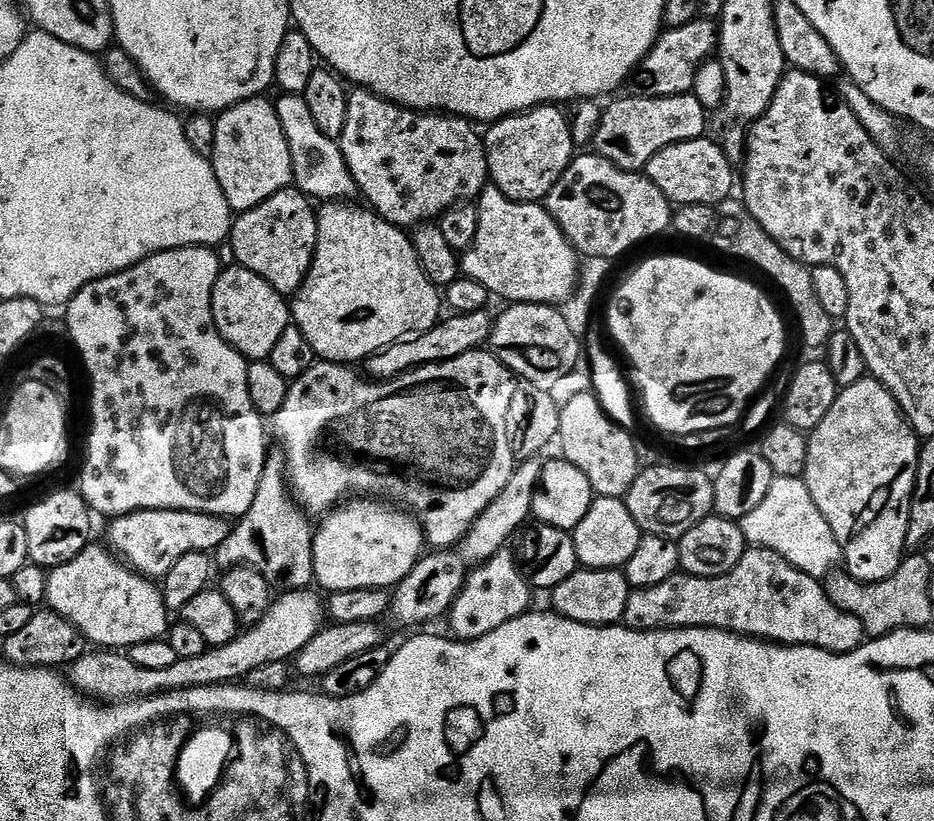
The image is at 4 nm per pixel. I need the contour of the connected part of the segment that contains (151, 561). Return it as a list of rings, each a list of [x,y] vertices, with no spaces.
[[[145,510],[144,512],[131,512],[125,516],[117,516],[111,521],[108,528],[107,547],[123,563],[127,564],[132,571],[137,572],[139,576],[147,576],[153,582],[163,581],[166,574],[185,554],[194,554],[195,552],[215,553],[217,548],[226,542],[226,538],[232,533],[233,525],[225,517],[211,516],[205,512],[187,512],[186,510]]]

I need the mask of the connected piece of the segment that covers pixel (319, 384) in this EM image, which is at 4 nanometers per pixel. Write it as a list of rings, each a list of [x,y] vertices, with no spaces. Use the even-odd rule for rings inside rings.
[[[488,350],[467,352],[453,360],[444,360],[441,364],[423,364],[421,368],[414,368],[411,372],[403,372],[395,380],[372,382],[369,386],[367,379],[359,380],[352,376],[348,380],[349,365],[333,364],[331,362],[316,362],[306,374],[291,381],[288,386],[282,406],[270,418],[270,436],[280,443],[279,451],[284,458],[286,469],[286,483],[297,504],[309,517],[320,518],[332,511],[341,502],[349,498],[379,498],[381,501],[391,501],[395,507],[415,516],[416,521],[424,530],[424,539],[433,549],[447,550],[455,548],[456,543],[468,533],[470,526],[502,494],[506,482],[510,482],[512,469],[518,461],[512,455],[512,447],[508,444],[508,415],[510,402],[514,398],[518,387],[517,377],[506,367],[498,357]],[[348,384],[353,388],[352,397],[348,400]]]

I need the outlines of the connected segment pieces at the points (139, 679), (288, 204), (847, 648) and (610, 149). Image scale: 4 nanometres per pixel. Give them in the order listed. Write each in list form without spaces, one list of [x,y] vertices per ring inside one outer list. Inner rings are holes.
[[[312,590],[299,592],[286,592],[277,595],[268,608],[268,612],[257,624],[251,625],[247,630],[241,631],[235,640],[223,644],[217,648],[208,646],[204,653],[198,657],[182,657],[172,666],[162,669],[146,669],[134,663],[127,655],[112,650],[92,650],[80,657],[75,664],[71,665],[70,683],[77,692],[88,698],[95,698],[104,702],[128,702],[133,699],[159,696],[162,692],[177,692],[187,688],[198,686],[214,686],[239,681],[247,677],[250,670],[258,666],[266,666],[266,662],[288,662],[295,657],[297,652],[318,634],[326,620],[326,608]]]
[[[295,186],[283,188],[266,198],[266,202],[239,213],[232,221],[230,233],[235,263],[258,274],[258,278],[274,286],[281,296],[291,297],[303,286],[312,265],[316,249],[316,213],[313,201]]]
[[[749,547],[745,551],[744,557],[740,559],[738,566],[734,566],[734,570],[730,570],[721,576],[677,574],[666,578],[666,582],[658,582],[658,586],[632,588],[628,593],[622,624],[623,627],[633,628],[639,632],[658,632],[661,628],[721,628],[724,632],[736,632],[740,636],[751,636],[757,640],[767,640],[774,644],[805,644],[811,648],[821,648],[827,652],[852,652],[866,640],[862,622],[858,622],[858,618],[854,618],[854,614],[846,614],[842,610],[838,610],[838,606],[834,606],[834,602],[830,602],[830,598],[824,593],[824,585],[817,577],[808,576],[802,570],[798,570],[790,562],[786,562],[786,558],[782,558],[782,554],[774,554],[774,550],[754,547]]]
[[[628,94],[625,97],[625,100],[616,100],[601,111],[591,143],[595,155],[610,161],[623,172],[647,169],[650,158],[654,158],[658,150],[666,150],[666,146],[674,146],[678,142],[701,139],[709,131],[709,113],[696,96],[685,94],[650,98]]]

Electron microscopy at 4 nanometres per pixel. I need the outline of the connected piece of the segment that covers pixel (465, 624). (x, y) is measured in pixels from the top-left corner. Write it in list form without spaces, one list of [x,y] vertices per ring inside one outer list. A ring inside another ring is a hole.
[[[481,566],[472,569],[468,573],[468,581],[450,611],[447,613],[447,631],[455,639],[462,641],[477,640],[494,630],[498,626],[506,626],[514,618],[523,616],[525,612],[533,607],[532,595],[534,589],[524,578],[524,573],[519,567],[492,568],[496,566]]]

